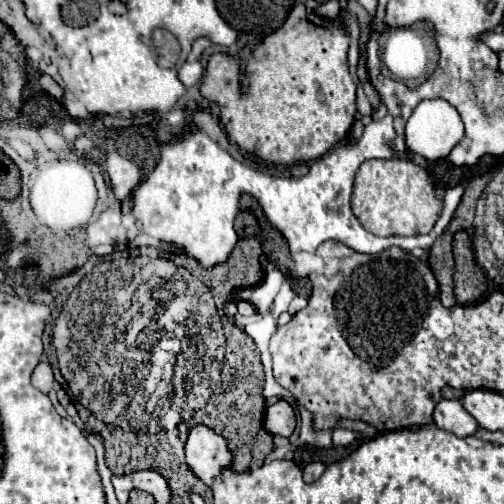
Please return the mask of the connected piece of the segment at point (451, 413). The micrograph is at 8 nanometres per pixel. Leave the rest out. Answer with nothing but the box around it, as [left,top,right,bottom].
[434,398,476,438]

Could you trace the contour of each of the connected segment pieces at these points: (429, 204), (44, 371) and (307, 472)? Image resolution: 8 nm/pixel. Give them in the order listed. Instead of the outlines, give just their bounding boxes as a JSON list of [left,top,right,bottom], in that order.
[[352,160,444,236],[32,358,54,394],[304,462,324,484]]

